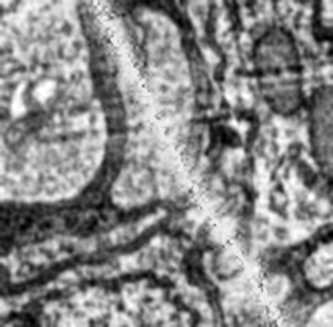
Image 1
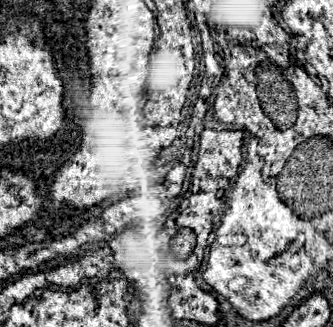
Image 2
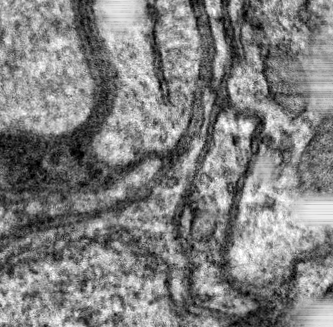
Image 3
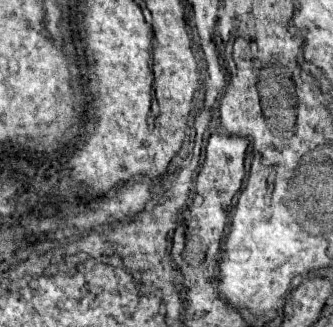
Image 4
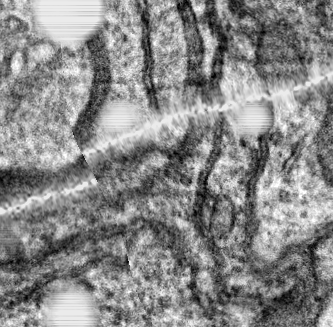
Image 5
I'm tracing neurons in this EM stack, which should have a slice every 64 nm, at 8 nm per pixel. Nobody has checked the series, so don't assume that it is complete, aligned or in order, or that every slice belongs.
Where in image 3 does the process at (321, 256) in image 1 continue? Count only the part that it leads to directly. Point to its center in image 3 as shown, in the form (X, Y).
(314, 277)

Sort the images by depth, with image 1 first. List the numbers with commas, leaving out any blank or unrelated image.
1, 5, 3, 4, 2

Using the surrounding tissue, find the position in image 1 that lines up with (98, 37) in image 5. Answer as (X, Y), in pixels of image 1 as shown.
(106, 83)

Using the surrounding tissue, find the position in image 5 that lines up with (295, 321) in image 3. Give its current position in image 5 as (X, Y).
(320, 302)

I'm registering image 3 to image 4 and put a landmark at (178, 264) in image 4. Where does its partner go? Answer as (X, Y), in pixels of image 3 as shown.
(183, 247)

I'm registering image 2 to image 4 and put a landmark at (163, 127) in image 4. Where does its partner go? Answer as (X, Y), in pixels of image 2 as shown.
(151, 123)

